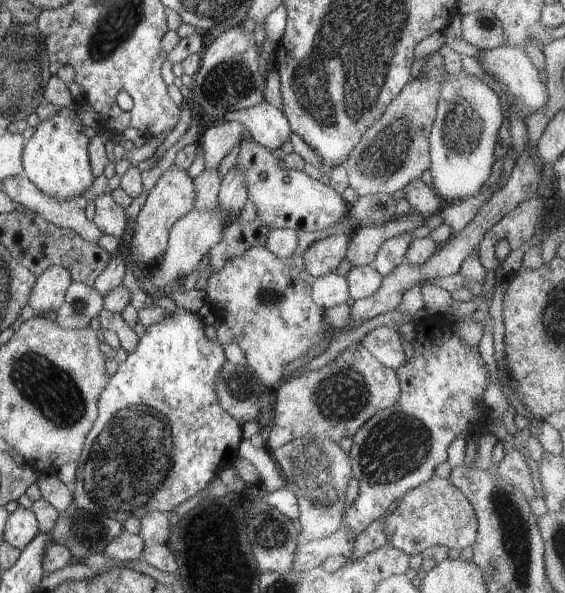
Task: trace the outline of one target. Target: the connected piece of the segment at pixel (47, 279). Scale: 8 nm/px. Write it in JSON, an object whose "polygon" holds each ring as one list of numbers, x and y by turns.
{"polygon":[[58,265,48,267,36,276,28,304,41,315,56,312,63,305,67,288,72,282,68,269]]}

